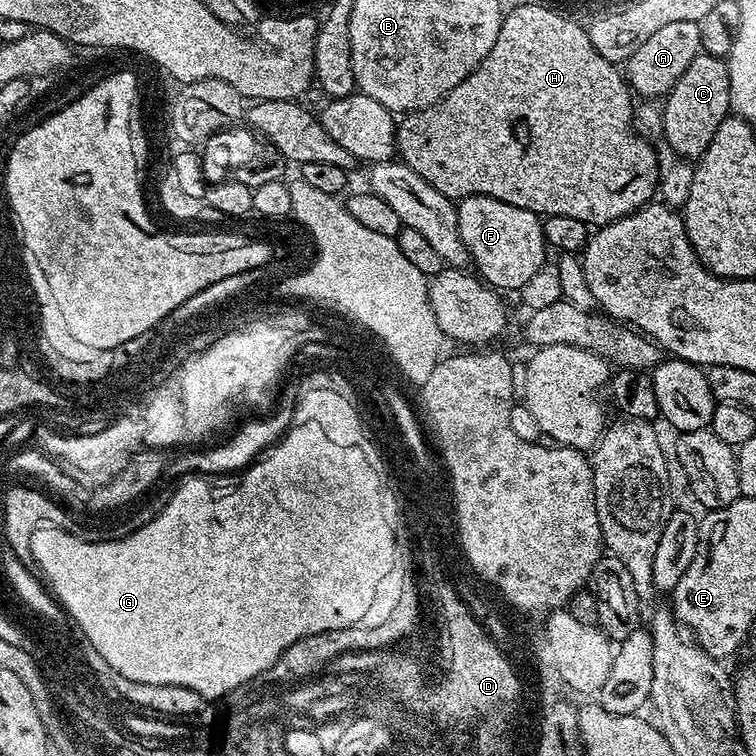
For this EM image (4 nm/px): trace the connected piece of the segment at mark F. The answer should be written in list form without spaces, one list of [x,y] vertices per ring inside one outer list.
[[[489,196],[464,197],[456,204],[456,213],[462,242],[466,242],[466,250],[472,255],[472,264],[483,283],[497,290],[518,290],[544,267],[544,225],[537,213],[522,210],[522,206],[510,206],[510,202],[498,202],[498,198]]]

